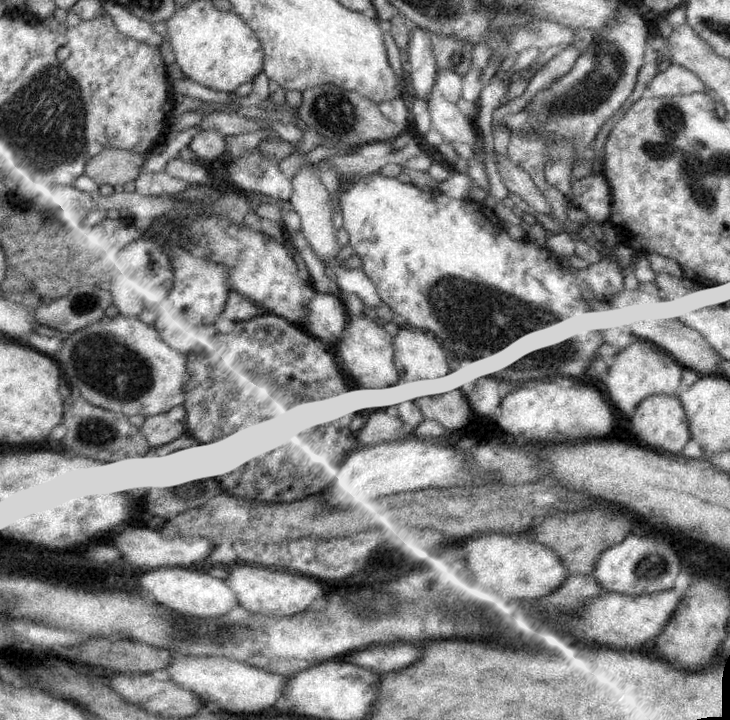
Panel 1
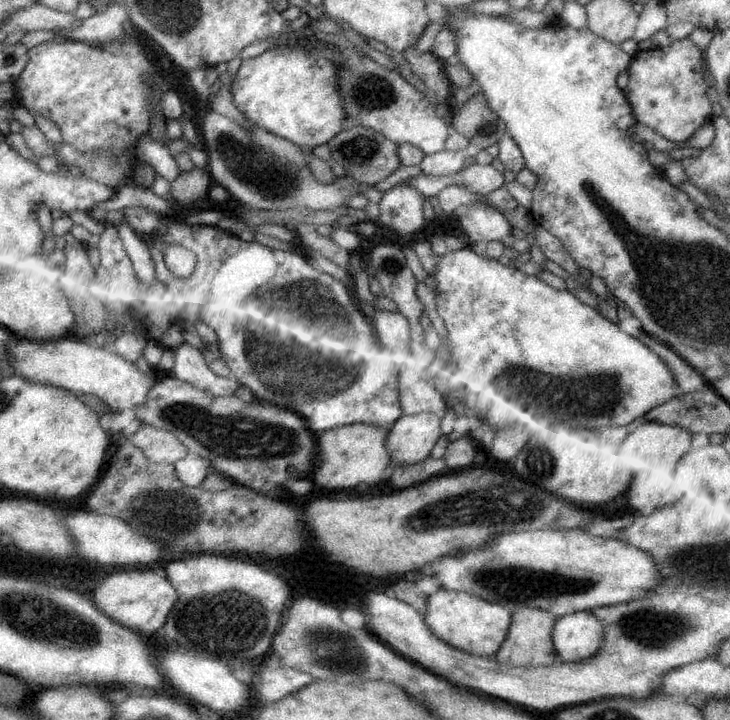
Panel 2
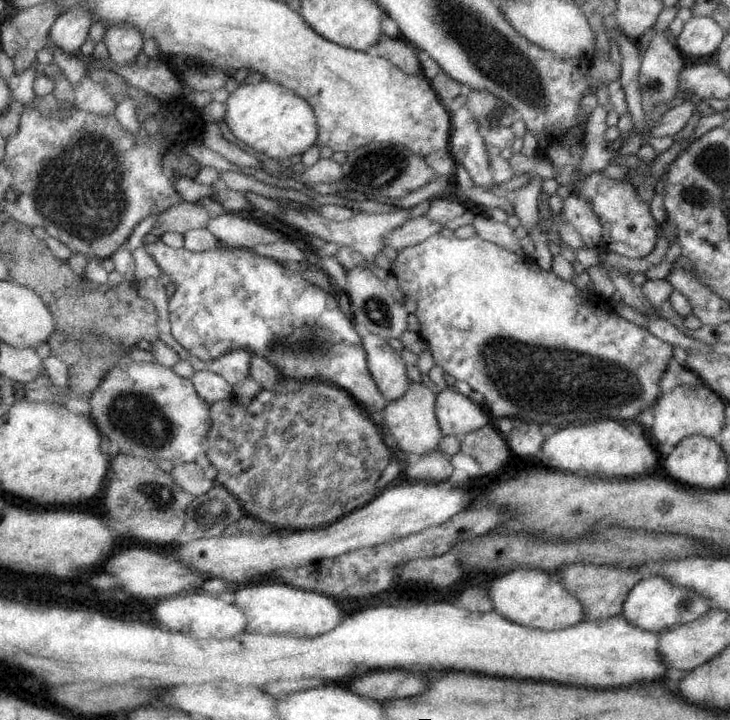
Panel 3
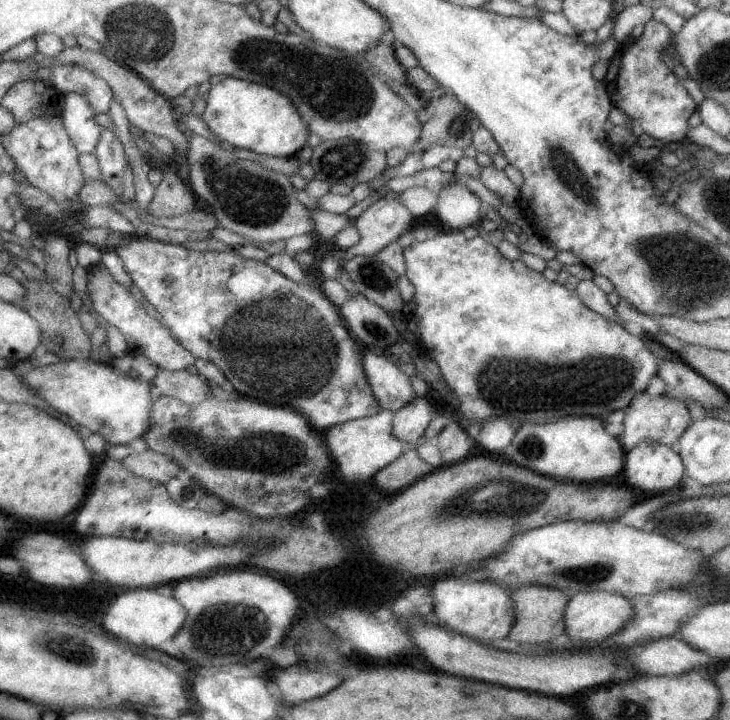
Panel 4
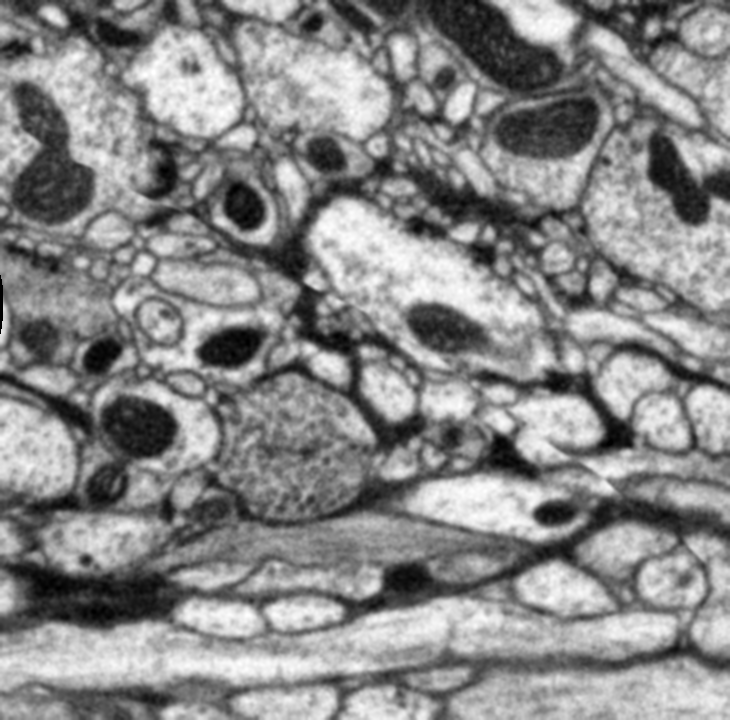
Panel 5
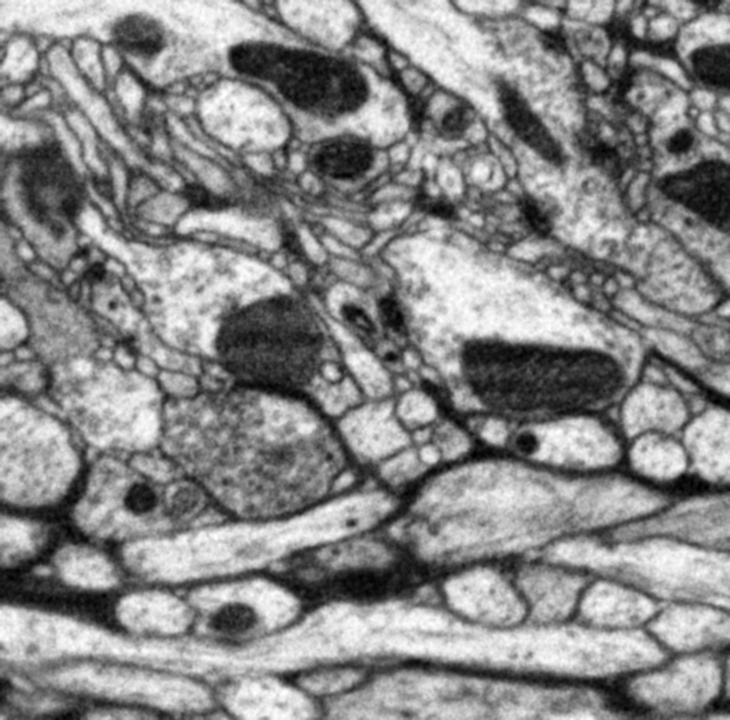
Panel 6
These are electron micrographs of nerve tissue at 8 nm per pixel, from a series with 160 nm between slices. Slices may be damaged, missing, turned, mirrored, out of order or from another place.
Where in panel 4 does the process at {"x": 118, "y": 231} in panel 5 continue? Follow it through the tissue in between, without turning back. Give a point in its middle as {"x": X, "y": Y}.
{"x": 172, "y": 198}

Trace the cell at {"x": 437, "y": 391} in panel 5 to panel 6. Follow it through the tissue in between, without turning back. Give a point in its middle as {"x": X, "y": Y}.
{"x": 415, "y": 408}

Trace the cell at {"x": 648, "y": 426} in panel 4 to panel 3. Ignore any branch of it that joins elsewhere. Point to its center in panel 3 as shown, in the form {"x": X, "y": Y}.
{"x": 688, "y": 411}

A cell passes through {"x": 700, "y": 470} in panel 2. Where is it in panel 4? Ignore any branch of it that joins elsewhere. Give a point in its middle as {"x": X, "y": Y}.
{"x": 713, "y": 453}

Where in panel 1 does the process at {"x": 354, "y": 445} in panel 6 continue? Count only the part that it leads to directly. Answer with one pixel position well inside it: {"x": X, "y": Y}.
{"x": 367, "y": 352}

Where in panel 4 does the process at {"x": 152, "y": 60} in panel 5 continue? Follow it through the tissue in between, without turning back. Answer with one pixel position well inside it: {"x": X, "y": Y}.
{"x": 251, "y": 117}

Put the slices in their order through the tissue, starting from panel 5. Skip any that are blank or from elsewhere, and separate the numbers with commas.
5, 1, 3, 6, 4, 2

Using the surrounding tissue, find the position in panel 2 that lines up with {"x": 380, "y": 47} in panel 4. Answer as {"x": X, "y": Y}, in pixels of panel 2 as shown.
{"x": 406, "y": 42}

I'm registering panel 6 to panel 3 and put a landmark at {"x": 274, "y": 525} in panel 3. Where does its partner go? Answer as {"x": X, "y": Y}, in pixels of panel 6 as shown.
{"x": 242, "y": 518}

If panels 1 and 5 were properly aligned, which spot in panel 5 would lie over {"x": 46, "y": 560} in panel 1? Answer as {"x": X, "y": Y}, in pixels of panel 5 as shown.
{"x": 60, "y": 596}

